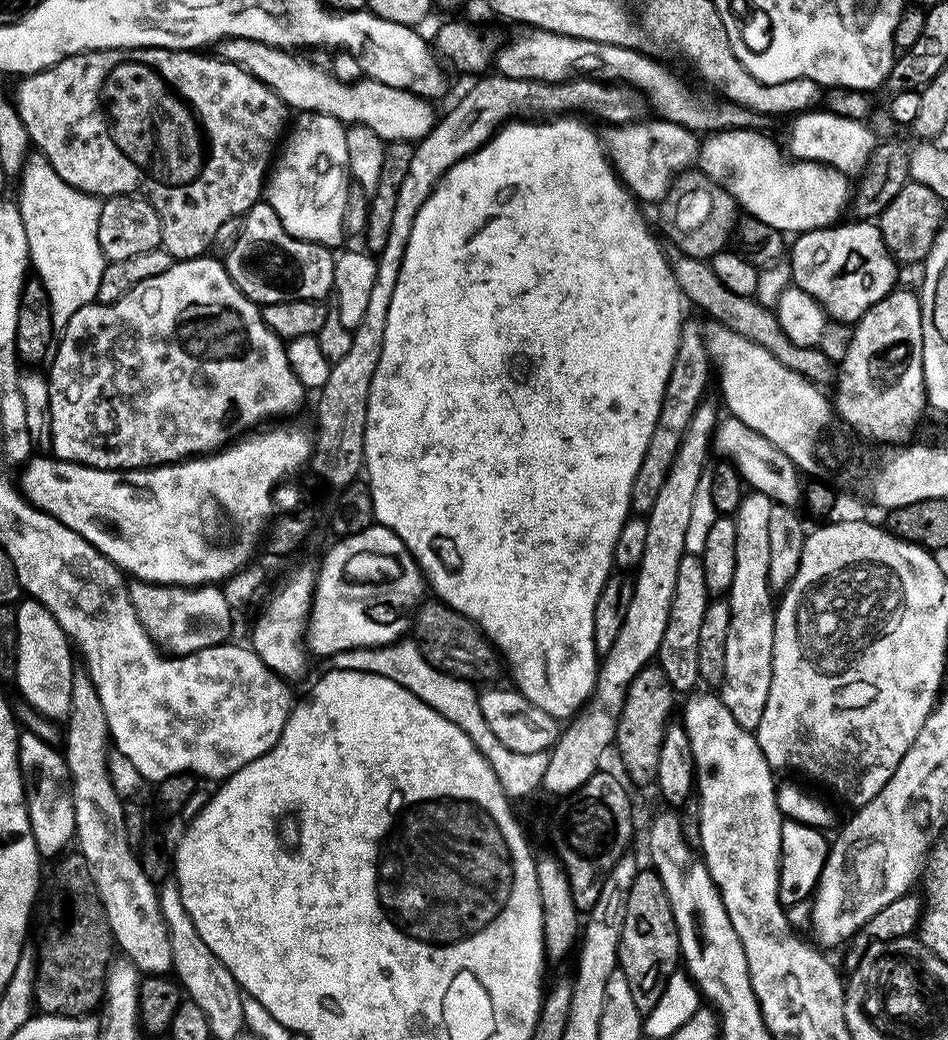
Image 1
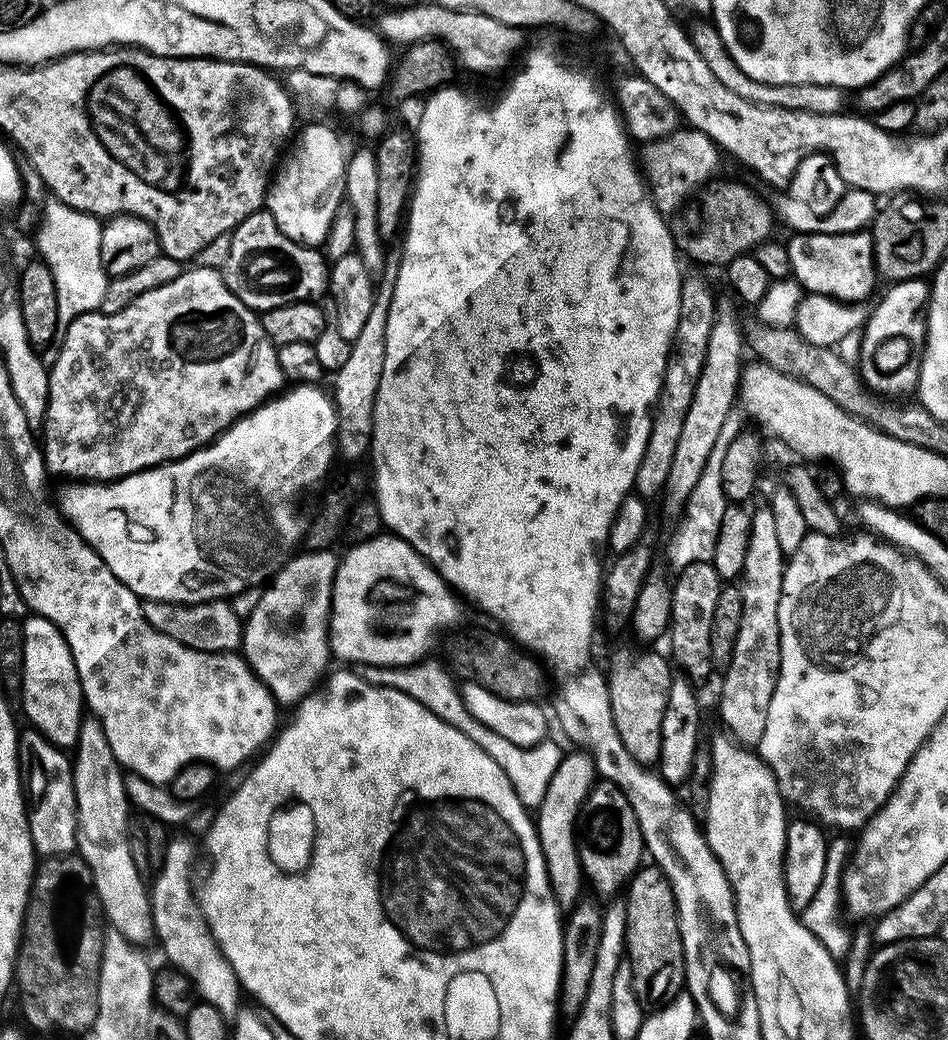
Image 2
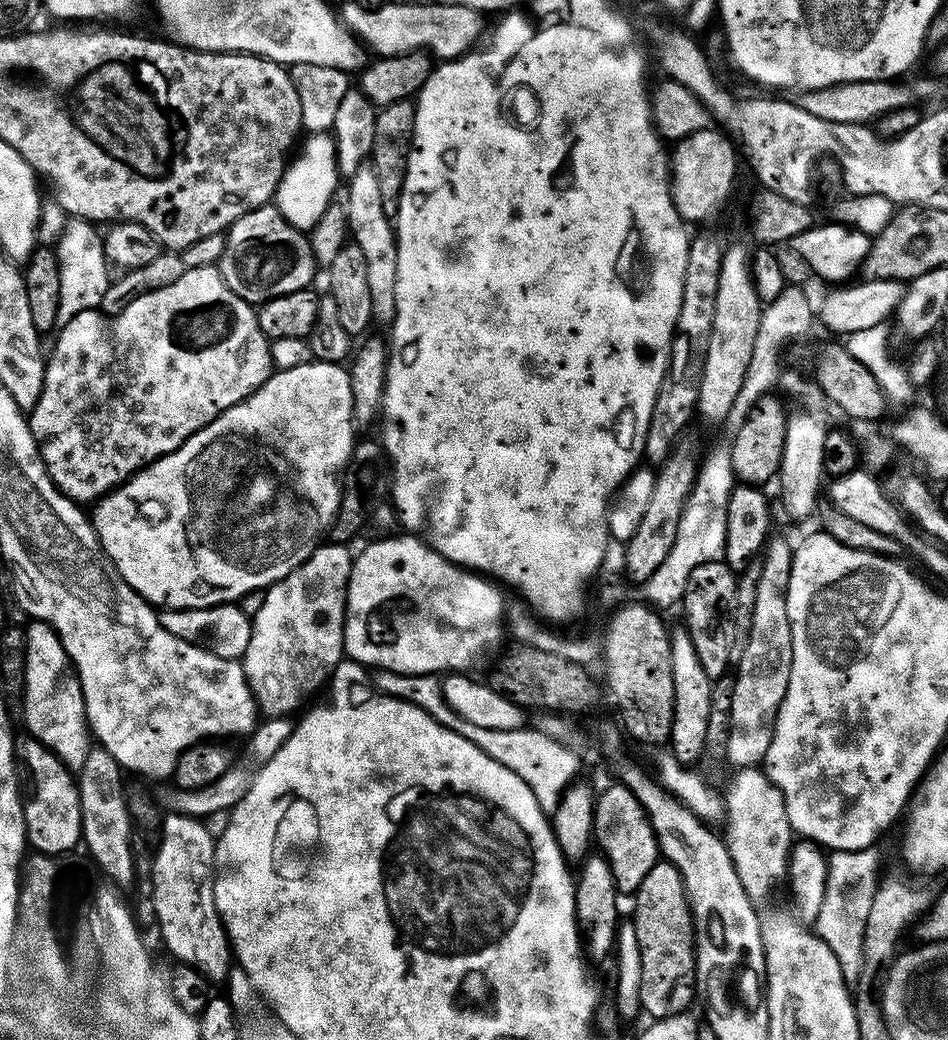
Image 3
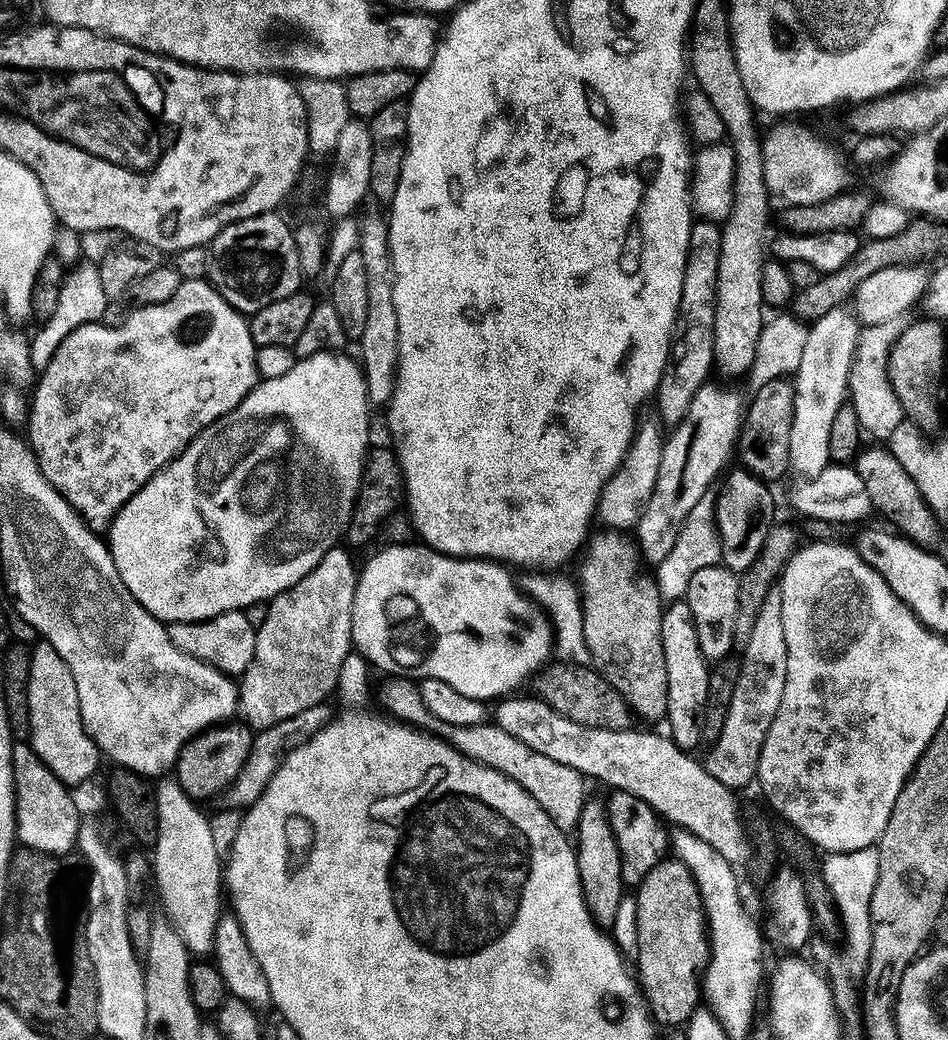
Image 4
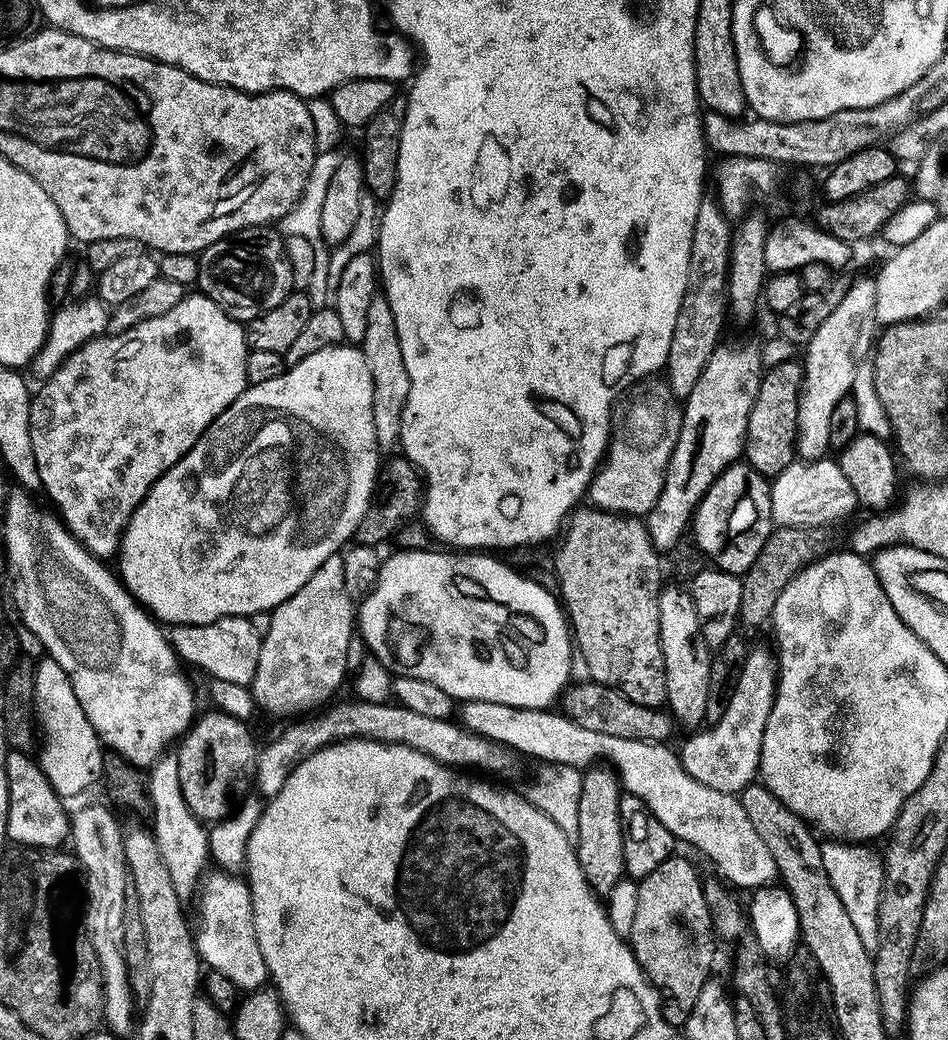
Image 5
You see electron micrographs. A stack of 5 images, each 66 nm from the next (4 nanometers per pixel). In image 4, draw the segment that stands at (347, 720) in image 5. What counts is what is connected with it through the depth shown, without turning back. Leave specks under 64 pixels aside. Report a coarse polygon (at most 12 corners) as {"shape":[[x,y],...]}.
{"shape":[[328,702],[255,733],[223,807],[247,810],[334,715]]}

